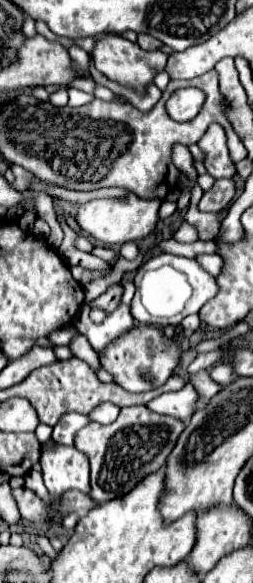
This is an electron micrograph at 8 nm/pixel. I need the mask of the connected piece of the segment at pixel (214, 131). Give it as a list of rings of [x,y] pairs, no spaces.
[[[210,125],[206,135],[198,141],[200,149],[206,153],[206,169],[208,173],[214,177],[214,179],[220,179],[220,177],[234,177],[236,175],[236,167],[234,163],[230,161],[230,155],[228,155],[228,147],[226,147],[226,135],[222,131],[220,125]]]

